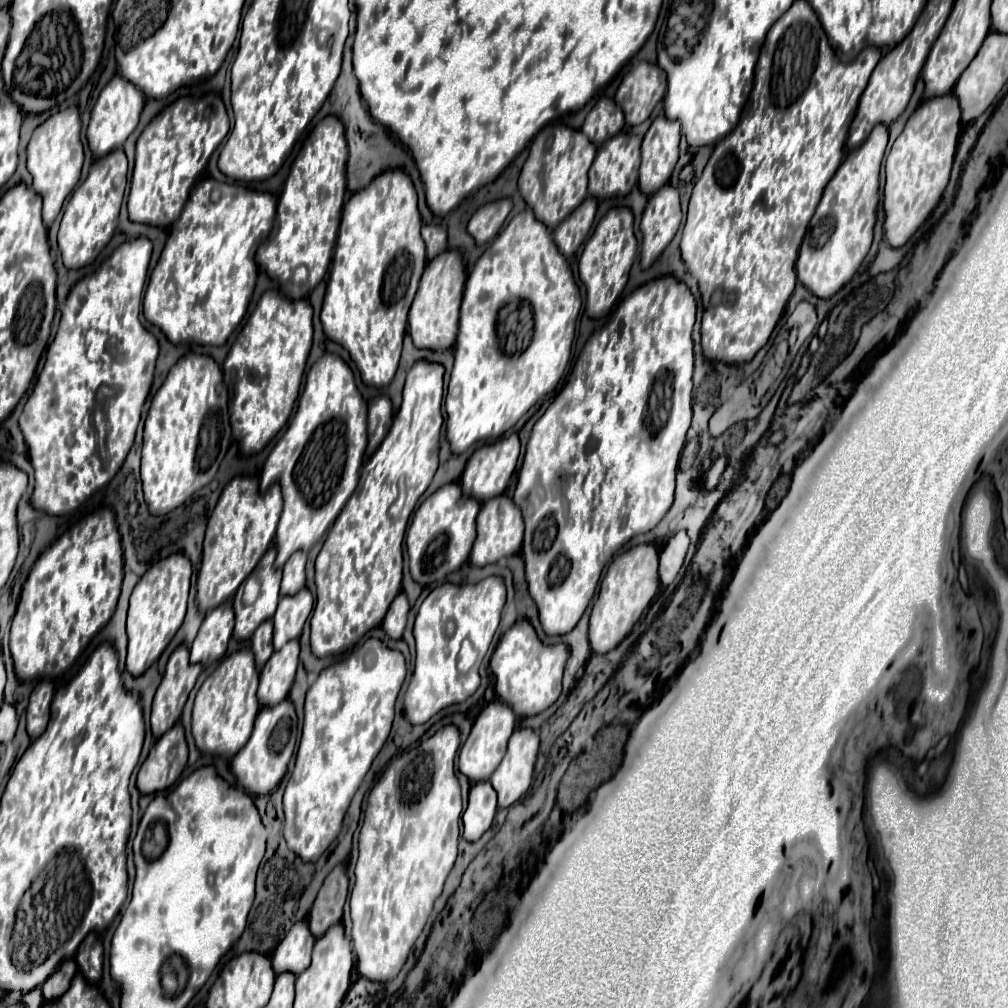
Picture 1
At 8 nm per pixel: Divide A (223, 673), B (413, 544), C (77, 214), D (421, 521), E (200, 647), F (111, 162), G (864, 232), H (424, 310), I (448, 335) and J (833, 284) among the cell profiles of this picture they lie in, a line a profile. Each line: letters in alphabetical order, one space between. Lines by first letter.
A
B D
C F
E
G J
H I

